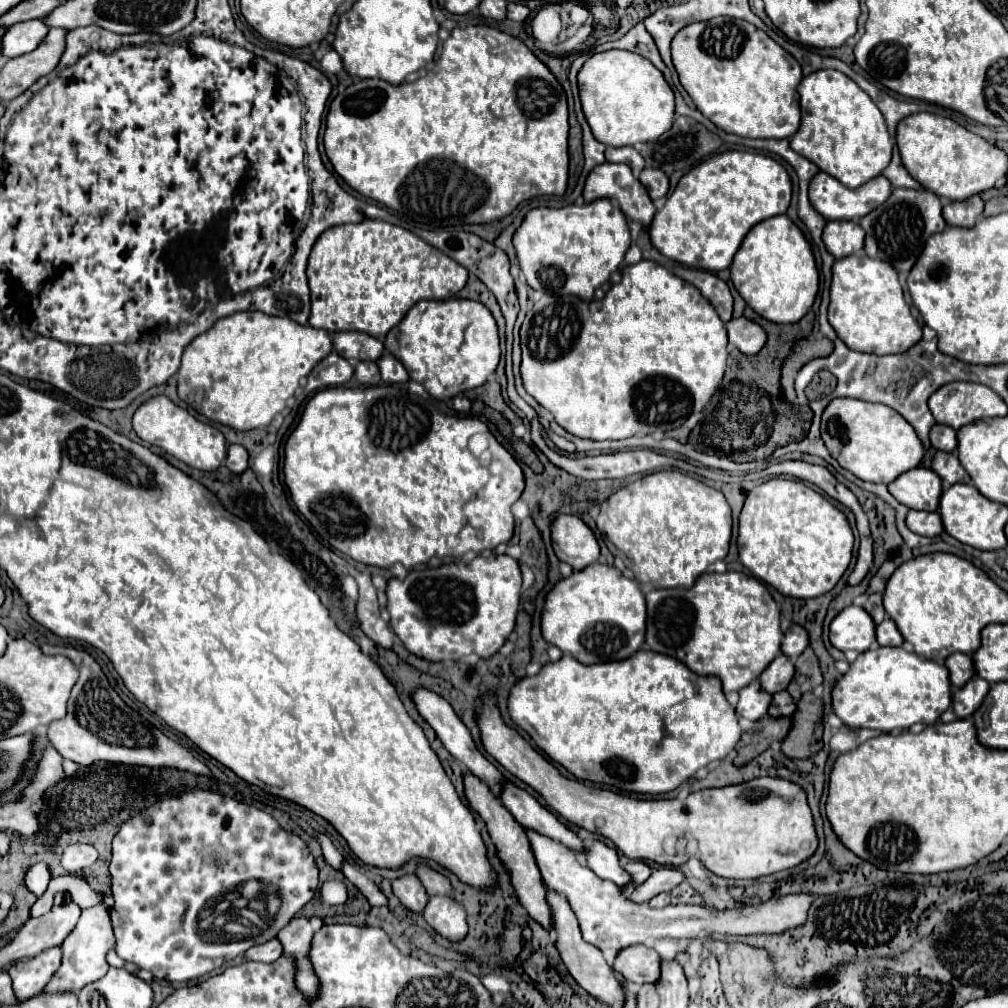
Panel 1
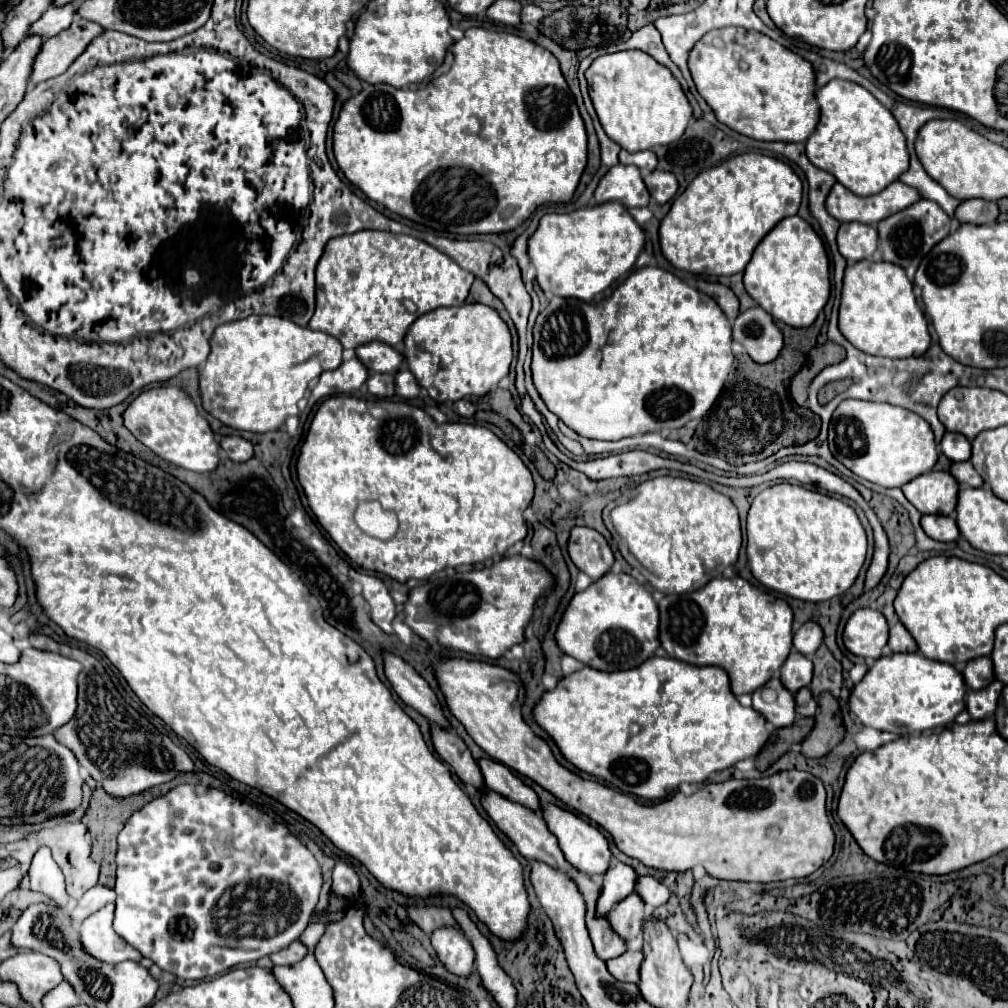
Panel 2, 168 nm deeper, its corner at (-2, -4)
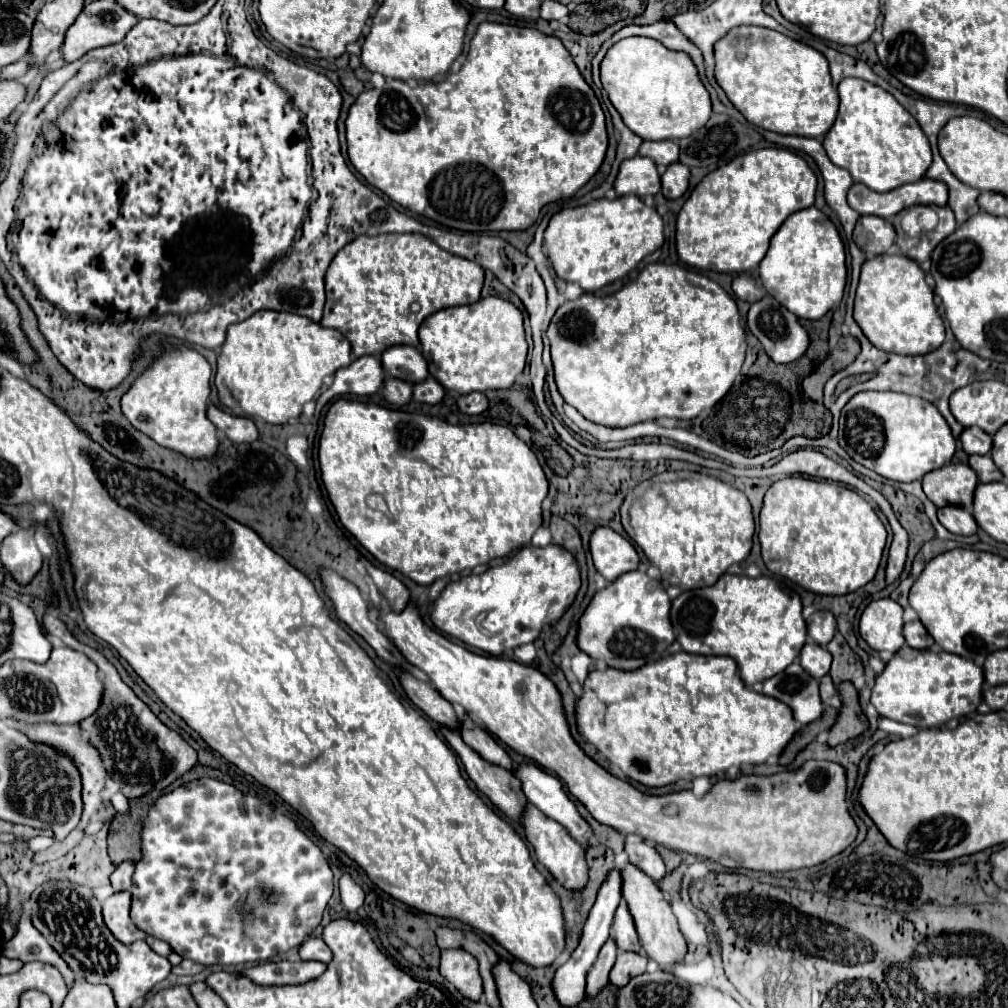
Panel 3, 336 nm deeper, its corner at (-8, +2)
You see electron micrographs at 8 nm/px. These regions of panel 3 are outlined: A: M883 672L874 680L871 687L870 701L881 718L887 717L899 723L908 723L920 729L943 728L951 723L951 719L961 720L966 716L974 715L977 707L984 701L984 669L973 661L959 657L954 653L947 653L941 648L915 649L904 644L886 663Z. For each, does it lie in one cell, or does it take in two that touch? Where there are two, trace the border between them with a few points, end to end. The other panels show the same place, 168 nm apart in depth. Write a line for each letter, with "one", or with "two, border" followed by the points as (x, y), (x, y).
A: one

